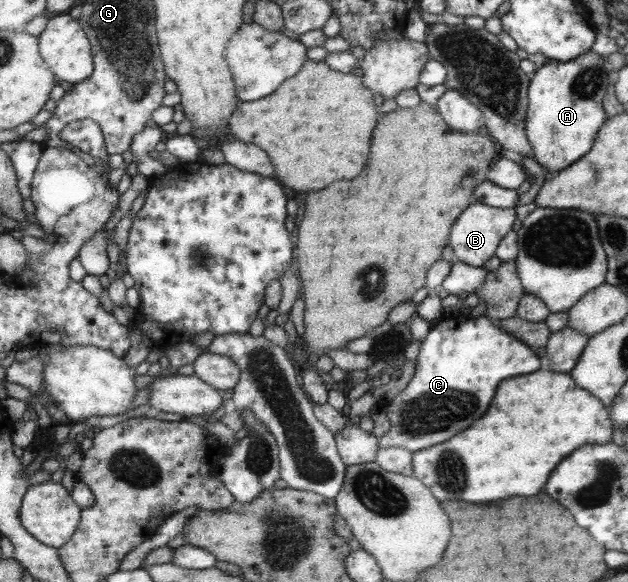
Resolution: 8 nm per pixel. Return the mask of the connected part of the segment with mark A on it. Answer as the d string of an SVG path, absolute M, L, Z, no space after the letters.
M590 51L573 61L561 62L550 59L536 70L533 80L530 81L530 108L525 126L526 136L533 146L531 158L546 168L549 175L569 168L570 164L578 162L584 154L592 149L601 127L609 118L605 111L604 98L608 94L611 80L609 64L604 57L606 56L600 56Z

